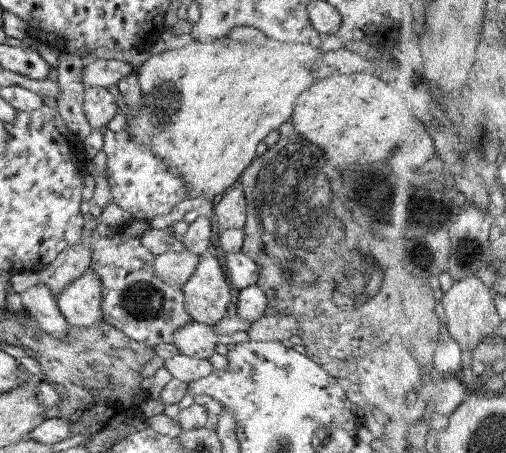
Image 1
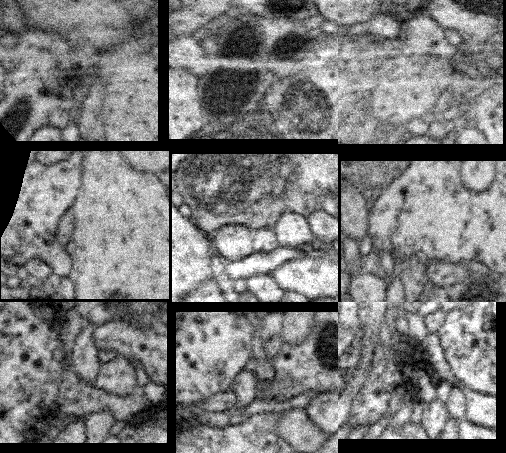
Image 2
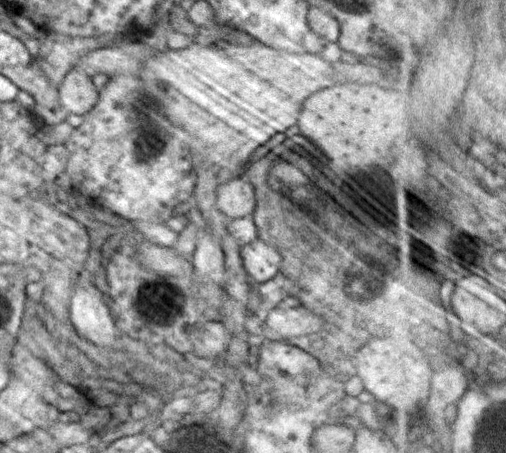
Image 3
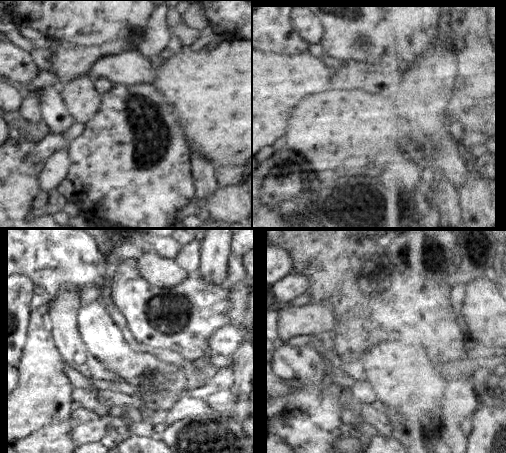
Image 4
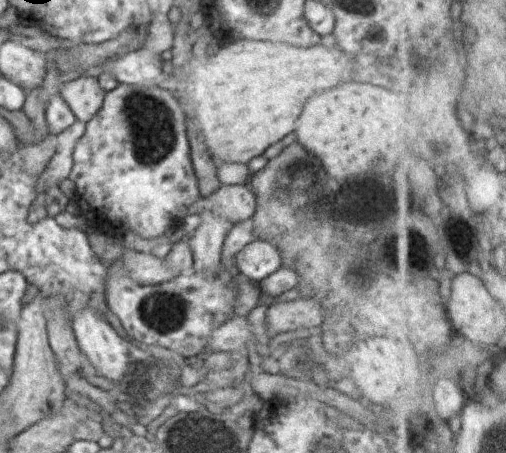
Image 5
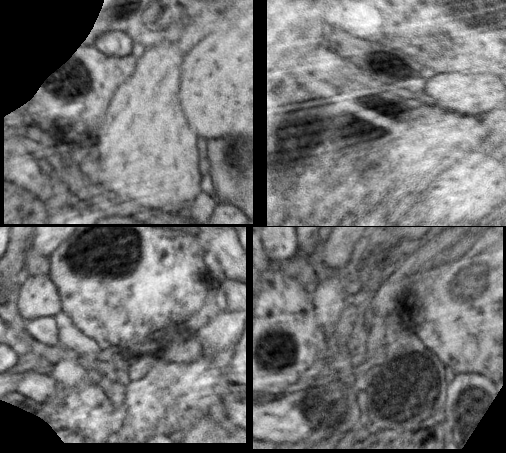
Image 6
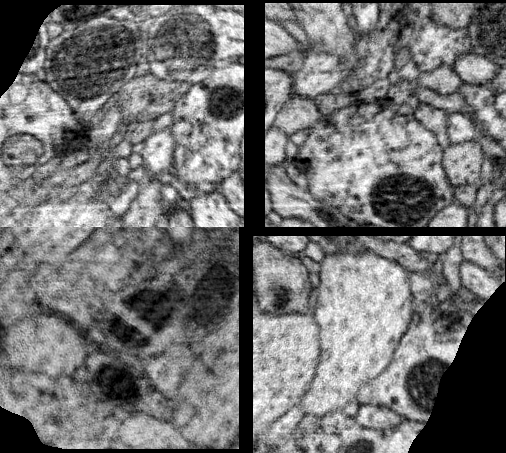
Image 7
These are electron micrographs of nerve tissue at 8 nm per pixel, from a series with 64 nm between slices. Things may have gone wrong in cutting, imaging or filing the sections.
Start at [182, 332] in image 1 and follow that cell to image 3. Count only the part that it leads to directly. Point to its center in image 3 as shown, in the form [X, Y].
[214, 340]

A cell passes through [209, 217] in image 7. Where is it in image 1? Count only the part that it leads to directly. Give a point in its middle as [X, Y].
[241, 270]

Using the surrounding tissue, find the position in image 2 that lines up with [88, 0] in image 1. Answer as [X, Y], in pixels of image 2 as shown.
[11, 374]

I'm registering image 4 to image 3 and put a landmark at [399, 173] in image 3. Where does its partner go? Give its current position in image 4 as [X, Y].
[390, 172]

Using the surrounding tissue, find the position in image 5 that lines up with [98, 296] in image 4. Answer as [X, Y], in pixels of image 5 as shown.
[91, 293]

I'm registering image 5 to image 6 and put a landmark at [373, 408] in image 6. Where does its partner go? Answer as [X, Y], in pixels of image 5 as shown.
[168, 427]

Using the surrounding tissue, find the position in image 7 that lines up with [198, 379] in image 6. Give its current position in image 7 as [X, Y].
[323, 79]

